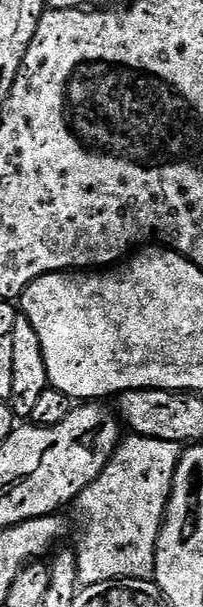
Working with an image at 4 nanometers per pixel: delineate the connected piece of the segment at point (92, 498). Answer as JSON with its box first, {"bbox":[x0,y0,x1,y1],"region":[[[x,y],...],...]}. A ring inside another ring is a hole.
{"bbox":[76,436,183,586],"region":[[[127,436],[119,444],[118,450],[112,455],[102,474],[77,497],[76,506],[78,505],[79,511],[82,512],[82,521],[86,524],[82,542],[76,545],[79,586],[120,579],[153,578],[158,533],[162,530],[162,518],[166,515],[166,504],[170,498],[174,472],[179,459],[182,458],[182,450],[183,446],[176,441]]]}

